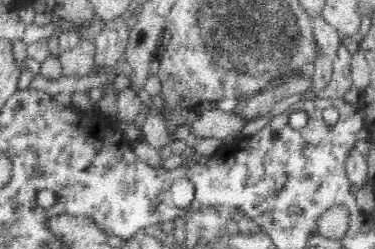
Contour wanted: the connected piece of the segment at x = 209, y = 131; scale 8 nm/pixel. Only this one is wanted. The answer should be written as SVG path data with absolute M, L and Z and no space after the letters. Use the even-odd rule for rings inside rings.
M197 108L195 110L198 119L190 127L194 135L210 140L223 140L230 134L237 134L236 141L241 138L240 132L247 124L247 120L241 118L237 113L225 113L218 108L201 112Z

